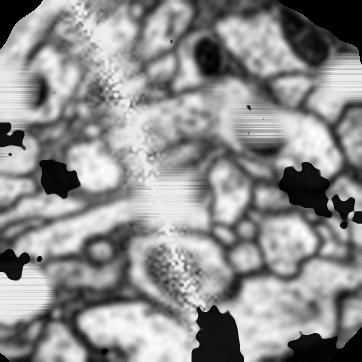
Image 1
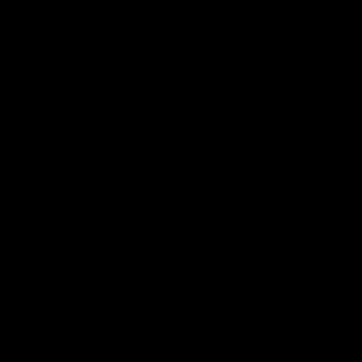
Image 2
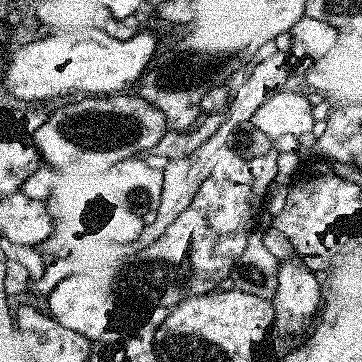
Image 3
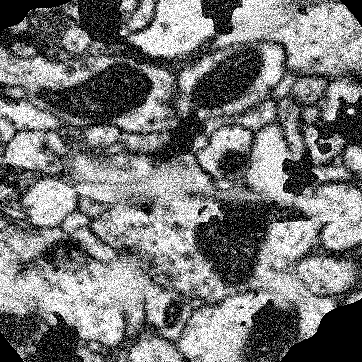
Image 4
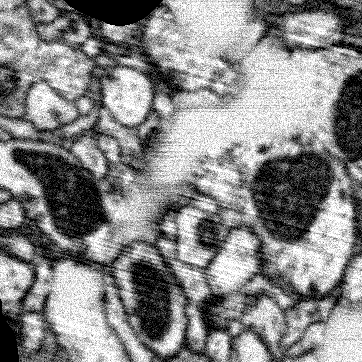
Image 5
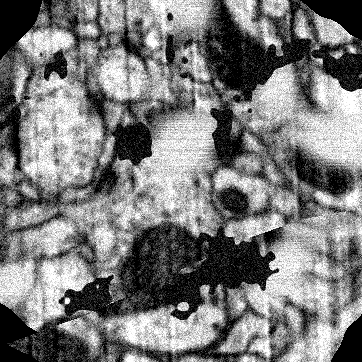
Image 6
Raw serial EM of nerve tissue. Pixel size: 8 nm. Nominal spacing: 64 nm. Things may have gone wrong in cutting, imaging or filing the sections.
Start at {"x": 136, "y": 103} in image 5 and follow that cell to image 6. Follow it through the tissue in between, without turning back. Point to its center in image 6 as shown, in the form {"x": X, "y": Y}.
{"x": 119, "y": 72}

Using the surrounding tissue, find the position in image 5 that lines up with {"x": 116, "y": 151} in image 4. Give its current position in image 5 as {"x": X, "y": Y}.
{"x": 113, "y": 162}

